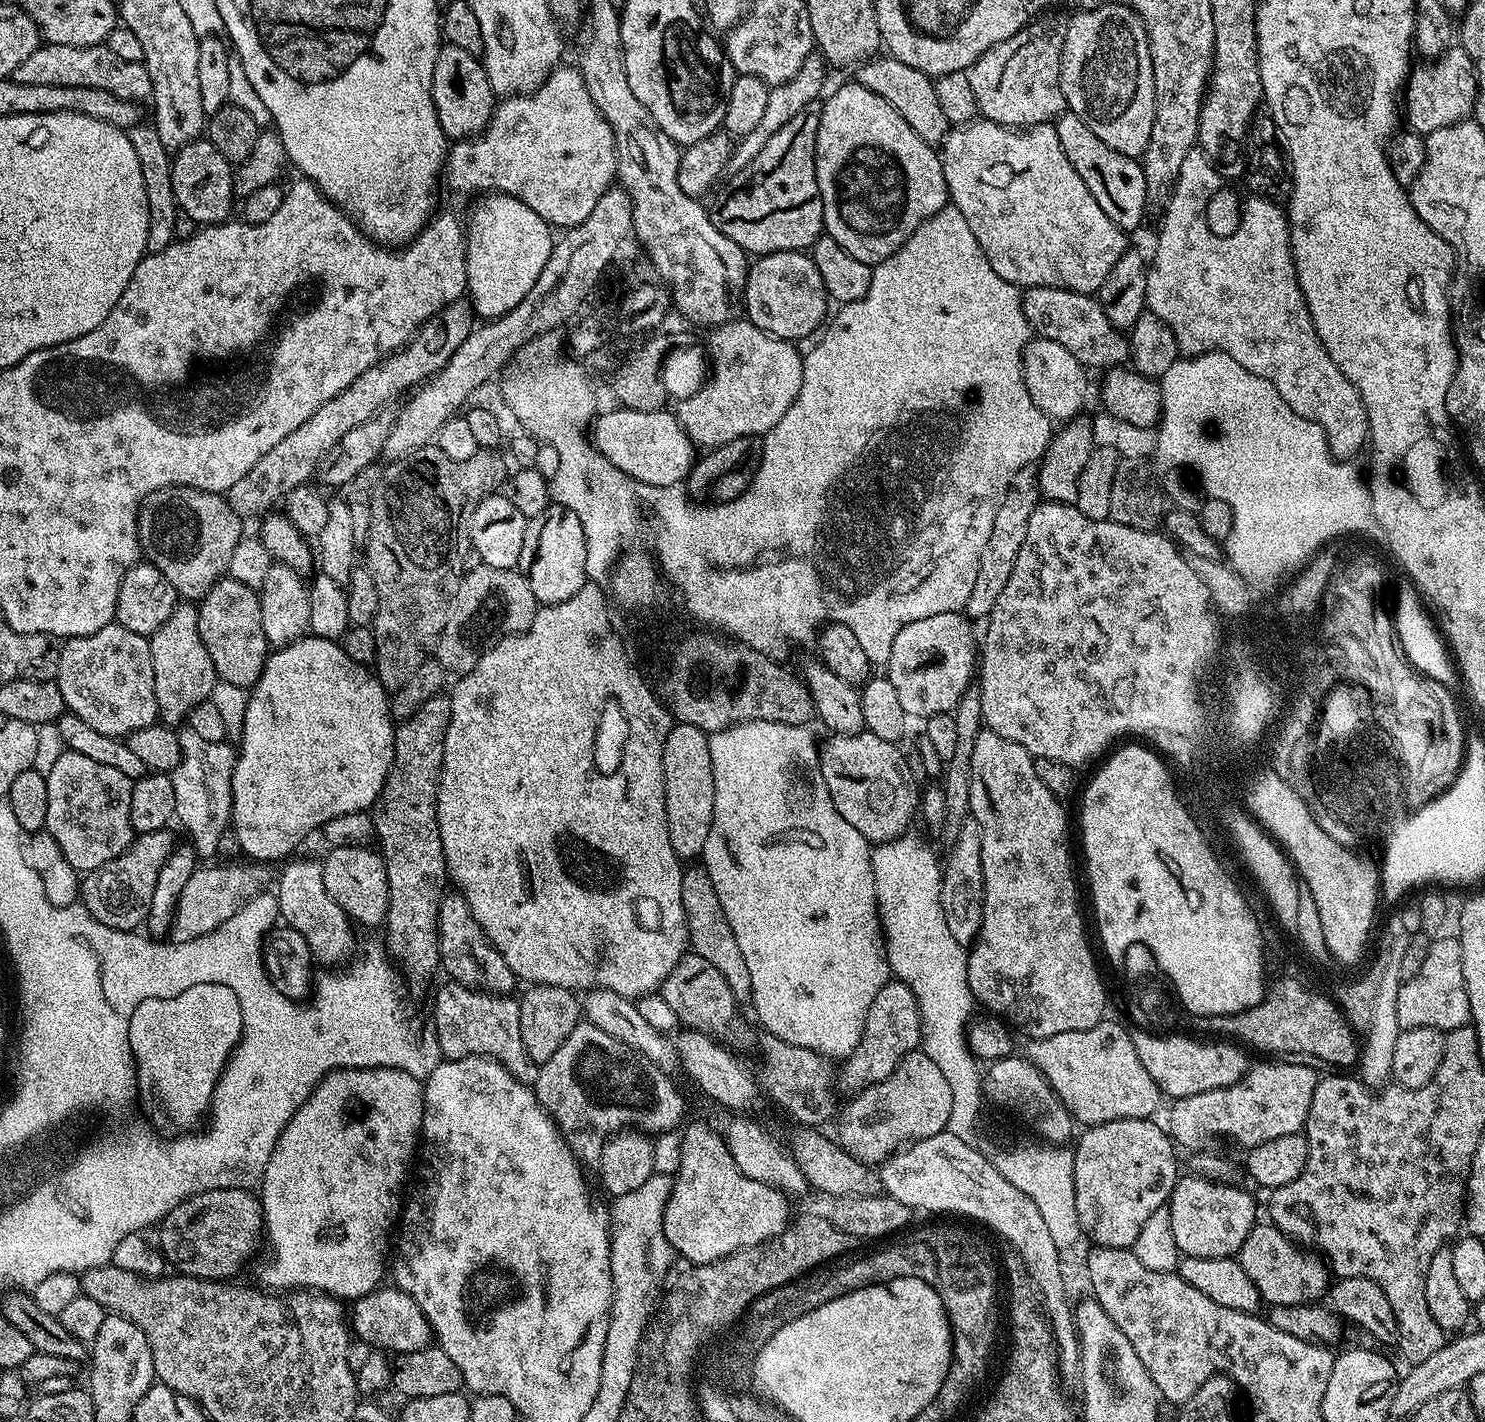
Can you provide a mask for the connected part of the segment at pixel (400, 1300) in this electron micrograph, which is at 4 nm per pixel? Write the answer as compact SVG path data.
M377 1286L373 1292L359 1296L350 1304L350 1328L355 1339L364 1340L377 1349L385 1348L391 1354L417 1352L429 1347L434 1337L430 1322L412 1296L395 1286Z

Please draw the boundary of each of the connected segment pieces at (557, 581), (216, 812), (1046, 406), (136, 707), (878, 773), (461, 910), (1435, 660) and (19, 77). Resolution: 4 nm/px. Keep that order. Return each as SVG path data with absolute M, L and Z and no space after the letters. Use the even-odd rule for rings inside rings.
M551 503L546 510L542 510L542 514L528 521L518 568L528 577L537 605L551 606L574 598L574 594L589 583L586 574L586 534L582 534L578 514L560 504Z
M186 726L179 729L177 736L181 762L170 774L174 786L175 819L180 820L190 832L188 838L197 859L204 860L219 853L231 823L232 774L236 752L229 743L203 741Z
M1033 338L1024 348L1024 385L1030 390L1030 398L1034 398L1034 406L1042 410L1053 422L1075 420L1085 411L1084 399L1088 396L1088 376L1084 365L1066 350L1066 346L1058 346L1058 342Z
M115 622L102 626L102 630L94 634L65 639L64 648L59 649L60 661L55 679L56 685L62 690L65 709L82 718L82 722L88 723L90 730L98 730L98 734L117 738L126 738L131 732L157 723L158 702L154 698L154 662L150 658L148 641L149 637L134 634L134 630L126 630L126 626Z
M866 730L853 736L832 734L827 738L829 740L825 744L823 741L819 745L820 773L838 814L842 814L842 818L846 818L846 822L850 822L850 826L854 826L854 830L858 830L858 834L865 836L873 845L885 844L887 840L897 840L905 835L911 829L908 827L912 824L912 816L914 820L918 812L918 792L906 771L905 753L900 753L893 741L878 738L878 734L870 734Z
M452 890L440 897L436 933L440 968L448 971L449 981L493 994L515 993L514 990L518 987L516 975L510 970L510 966L506 966L506 958L502 958L496 947L488 943L482 926L478 926L466 898L462 898L459 892Z
M1400 574L1394 584L1396 600L1392 605L1393 628L1404 656L1412 666L1424 676L1438 681L1453 696L1459 695L1462 690L1462 677L1452 659L1451 651L1441 634L1437 621L1430 618L1429 609L1425 606L1419 589L1408 576Z
M45 43L43 46L34 50L26 62L22 62L12 72L11 79L18 82L27 82L29 86L94 86L98 90L112 92L118 98L123 100L134 100L144 102L151 97L152 83L150 74L144 68L141 62L125 62L118 58L104 44L95 44L94 46L58 46L57 44Z

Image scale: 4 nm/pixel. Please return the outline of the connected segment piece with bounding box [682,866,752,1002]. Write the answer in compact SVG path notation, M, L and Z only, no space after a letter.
M688 866L682 871L682 910L686 914L691 951L717 968L718 974L726 978L726 986L730 986L737 1002L751 1001L750 969L746 966L746 958L742 958L738 941L734 939L734 930L730 930L730 922L726 922L726 910L722 910L722 902L718 902L714 882L710 882L710 874L703 866Z

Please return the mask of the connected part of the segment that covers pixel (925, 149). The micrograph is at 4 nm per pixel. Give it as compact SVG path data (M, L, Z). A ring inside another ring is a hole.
M849 82L837 92L830 92L828 101L826 96L820 105L816 139L816 181L824 207L824 232L832 236L846 254L858 258L858 262L875 266L894 255L918 226L949 203L944 161L941 153L933 145L922 142L922 138L910 130L906 118L902 118L886 98L878 98L874 90Z

